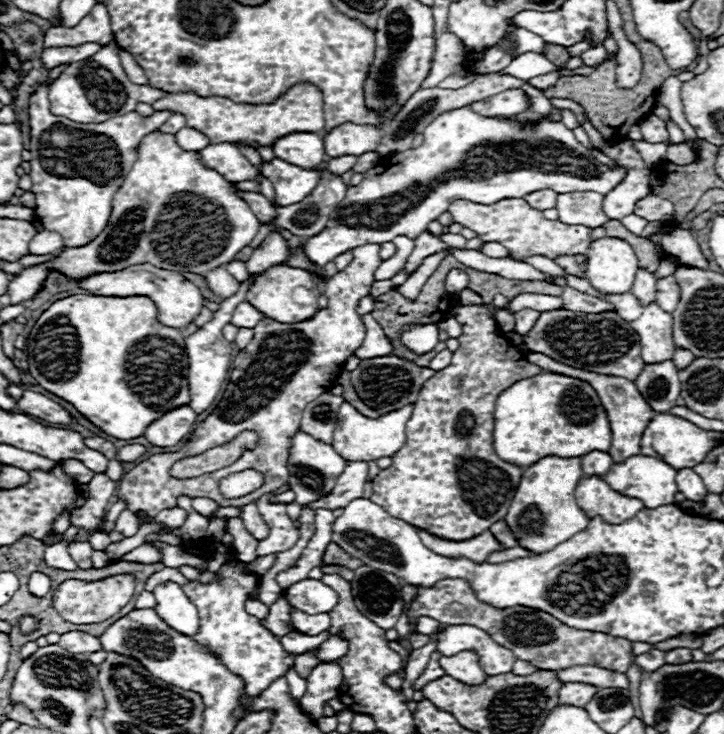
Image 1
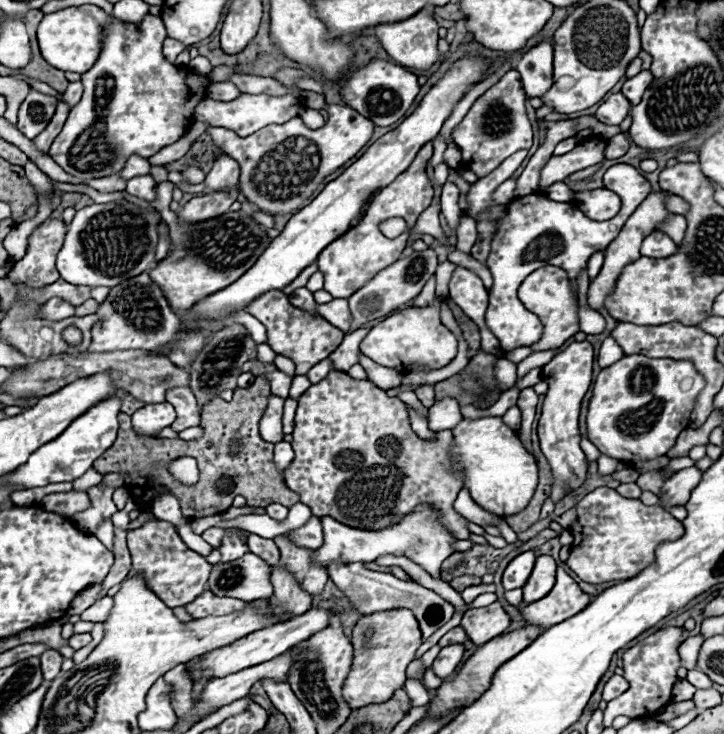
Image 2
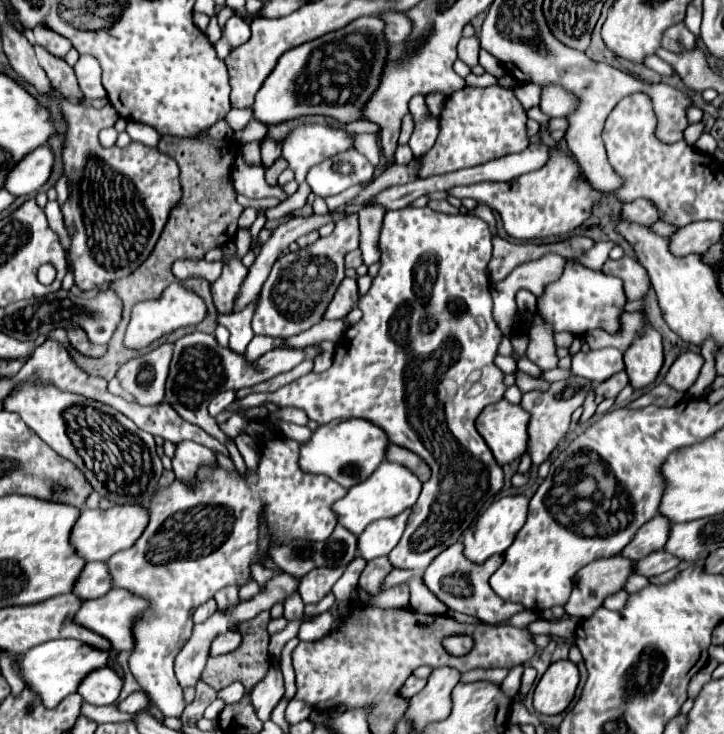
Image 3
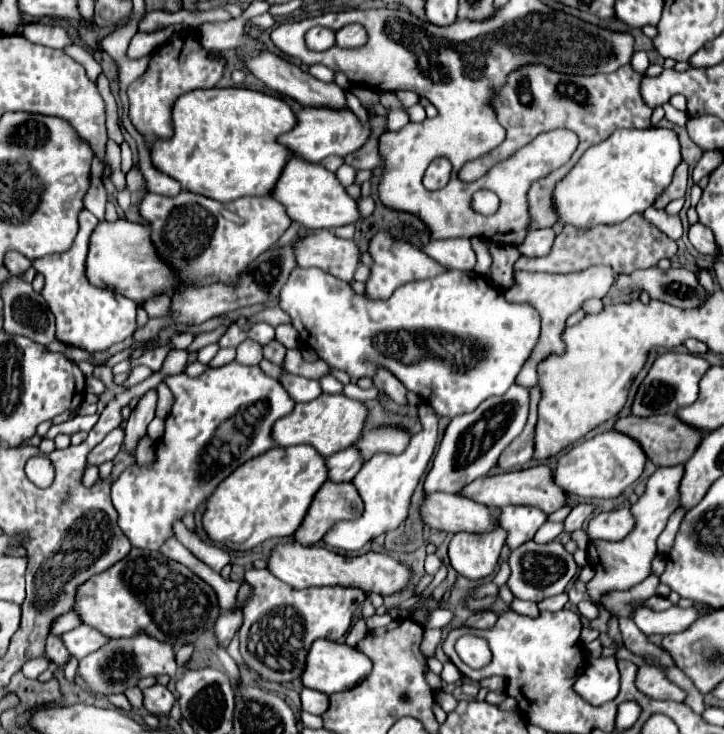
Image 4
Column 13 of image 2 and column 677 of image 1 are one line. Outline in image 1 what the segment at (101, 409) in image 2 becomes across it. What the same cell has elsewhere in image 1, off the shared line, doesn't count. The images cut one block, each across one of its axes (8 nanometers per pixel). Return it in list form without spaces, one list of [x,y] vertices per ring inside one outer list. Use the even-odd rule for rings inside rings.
[[[692,468],[678,470],[678,474],[676,474],[676,484],[678,484],[680,492],[684,494],[684,498],[686,498],[686,500],[692,500],[692,502],[702,502],[704,496],[708,494],[702,478],[700,478]]]

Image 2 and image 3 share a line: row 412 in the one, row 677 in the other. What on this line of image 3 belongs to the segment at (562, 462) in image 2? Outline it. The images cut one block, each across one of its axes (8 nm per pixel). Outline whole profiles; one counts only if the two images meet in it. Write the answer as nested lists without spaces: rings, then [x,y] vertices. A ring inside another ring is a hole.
[[[570,660],[550,664],[534,690],[534,708],[540,714],[554,716],[568,708],[578,686],[578,666]]]

